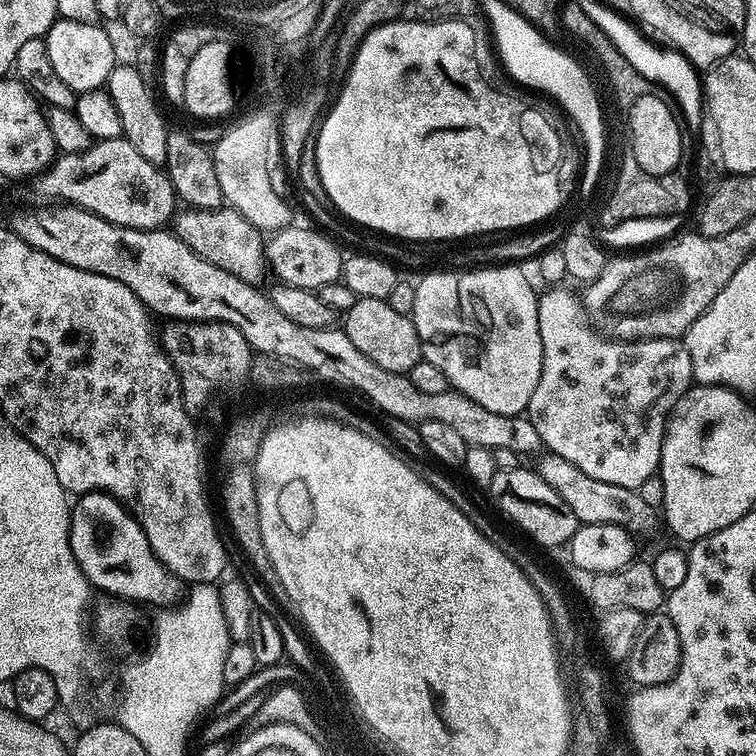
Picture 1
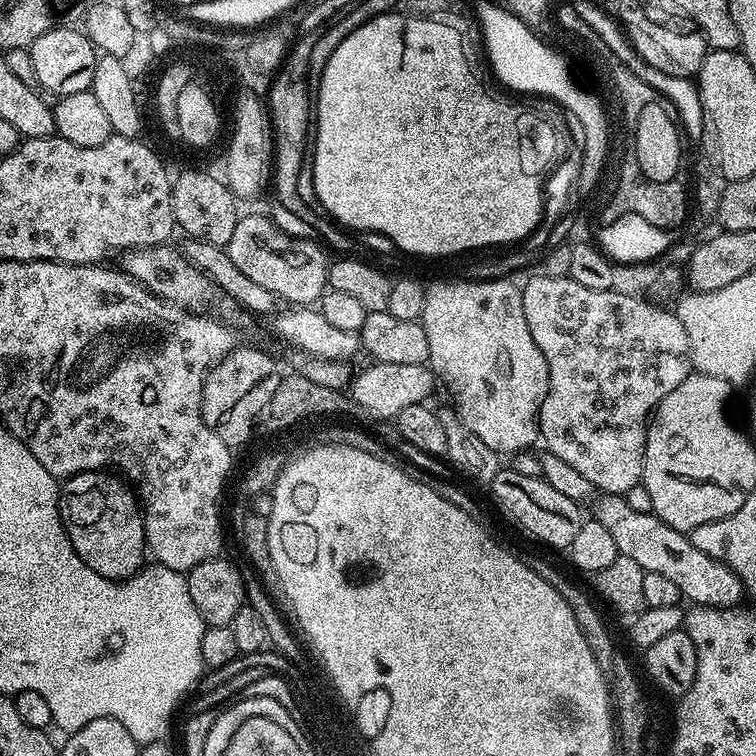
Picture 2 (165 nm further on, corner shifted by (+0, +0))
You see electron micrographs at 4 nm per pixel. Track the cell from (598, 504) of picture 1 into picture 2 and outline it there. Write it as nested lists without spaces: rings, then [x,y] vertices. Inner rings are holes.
[[[600,494],[595,497],[595,504],[594,519],[610,530],[620,555],[634,558],[645,572],[666,574],[666,578],[678,585],[685,601],[693,600],[693,605],[710,608],[734,608],[741,603],[745,595],[744,586],[734,570],[721,560],[702,554],[702,550],[698,550],[685,533],[666,526],[666,522],[659,520],[655,514],[638,514],[638,510],[630,510],[623,496]]]

